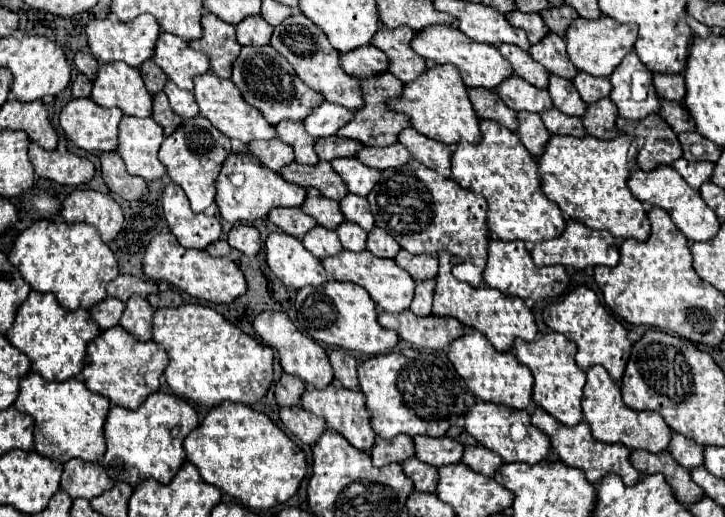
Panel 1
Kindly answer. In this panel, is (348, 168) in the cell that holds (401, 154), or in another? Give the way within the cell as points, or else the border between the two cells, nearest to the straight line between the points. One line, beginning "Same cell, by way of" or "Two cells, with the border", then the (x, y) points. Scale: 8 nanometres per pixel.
Two cells, with the border (357, 156), (357, 159), (359, 159), (359, 161), (361, 161), (363, 165), (366, 165), (367, 167), (372, 167), (373, 169), (380, 170)

